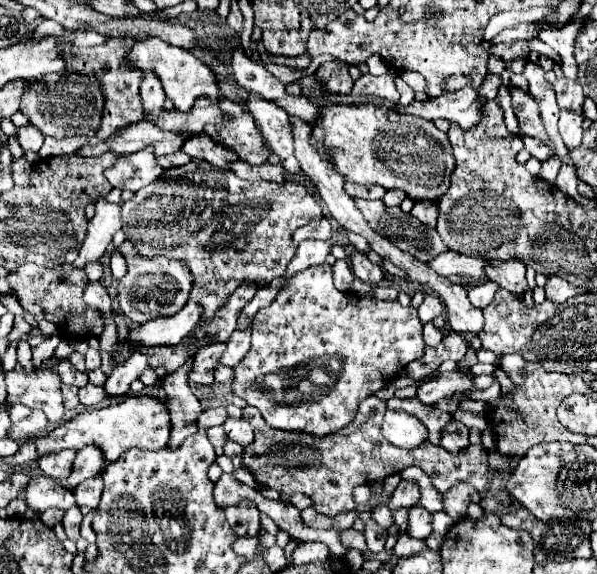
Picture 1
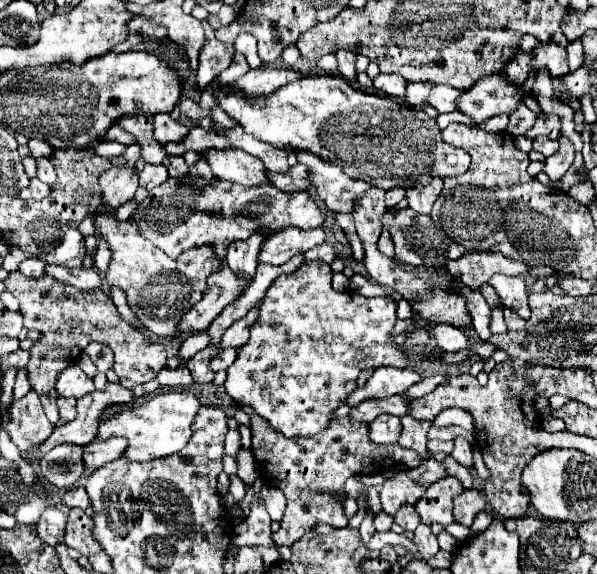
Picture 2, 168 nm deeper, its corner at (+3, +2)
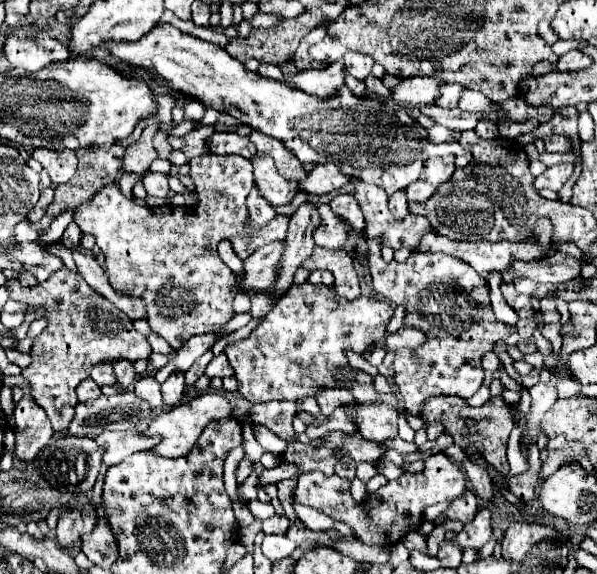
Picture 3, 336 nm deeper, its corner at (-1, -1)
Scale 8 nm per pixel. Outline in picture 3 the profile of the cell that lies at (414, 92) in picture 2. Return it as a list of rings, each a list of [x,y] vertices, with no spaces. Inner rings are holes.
[[[447,84],[443,88],[443,94],[439,98],[439,102],[435,102],[437,106],[443,106],[443,108],[455,108],[459,98],[461,98],[461,92],[463,92],[463,86],[459,84]]]

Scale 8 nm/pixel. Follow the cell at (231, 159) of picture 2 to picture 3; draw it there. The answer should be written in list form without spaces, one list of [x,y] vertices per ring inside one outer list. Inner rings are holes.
[[[257,154],[253,158],[255,166],[255,186],[259,188],[259,194],[267,198],[273,206],[283,206],[293,200],[293,196],[299,192],[299,182],[283,178],[277,170],[275,164],[271,162],[271,156]]]

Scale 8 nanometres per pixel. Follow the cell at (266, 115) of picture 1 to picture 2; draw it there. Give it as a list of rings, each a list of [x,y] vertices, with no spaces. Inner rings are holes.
[[[299,149],[299,151],[293,151],[293,153],[297,155],[299,163],[307,165],[309,181],[313,183],[315,193],[335,213],[349,213],[351,203],[355,201],[355,195],[361,195],[369,187],[367,183],[347,179],[347,175],[343,175],[341,167],[319,159],[311,151]]]

